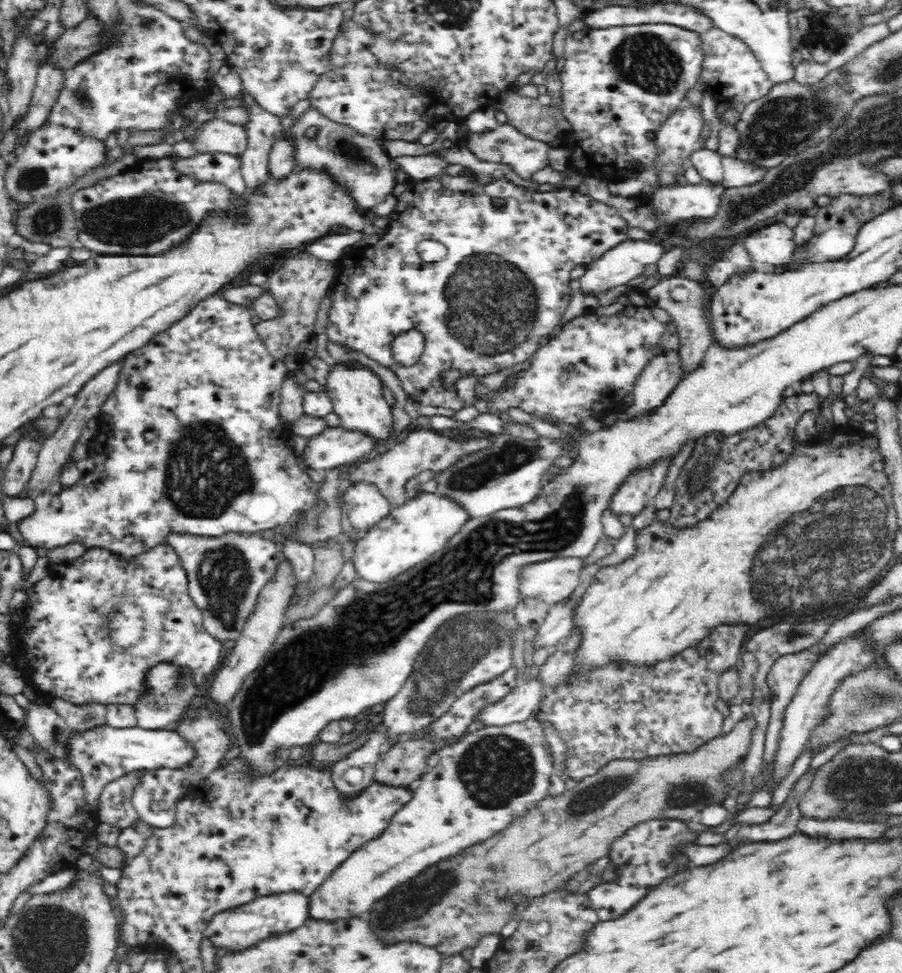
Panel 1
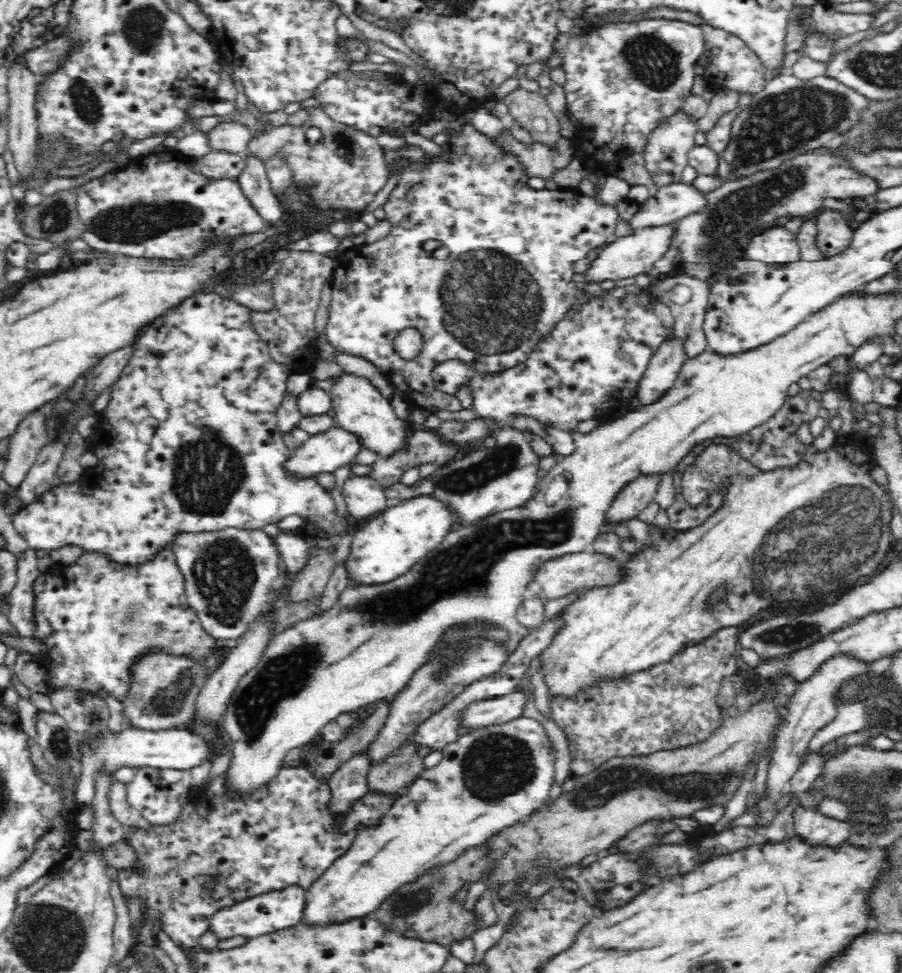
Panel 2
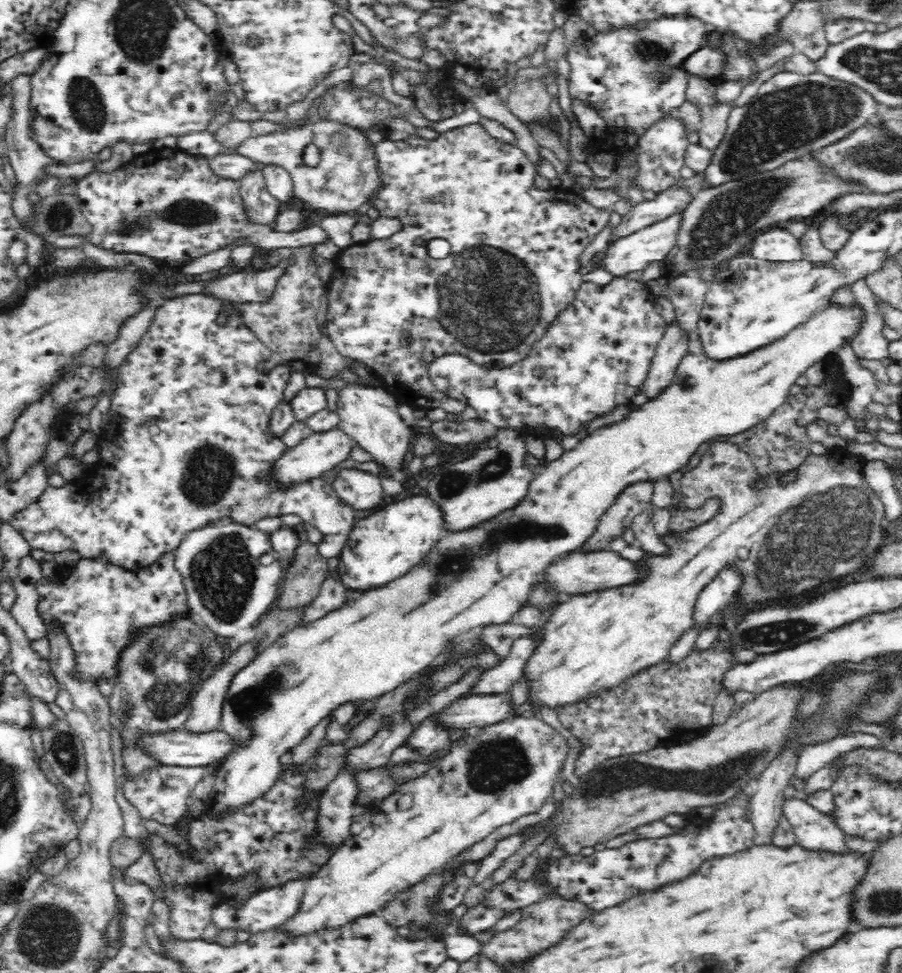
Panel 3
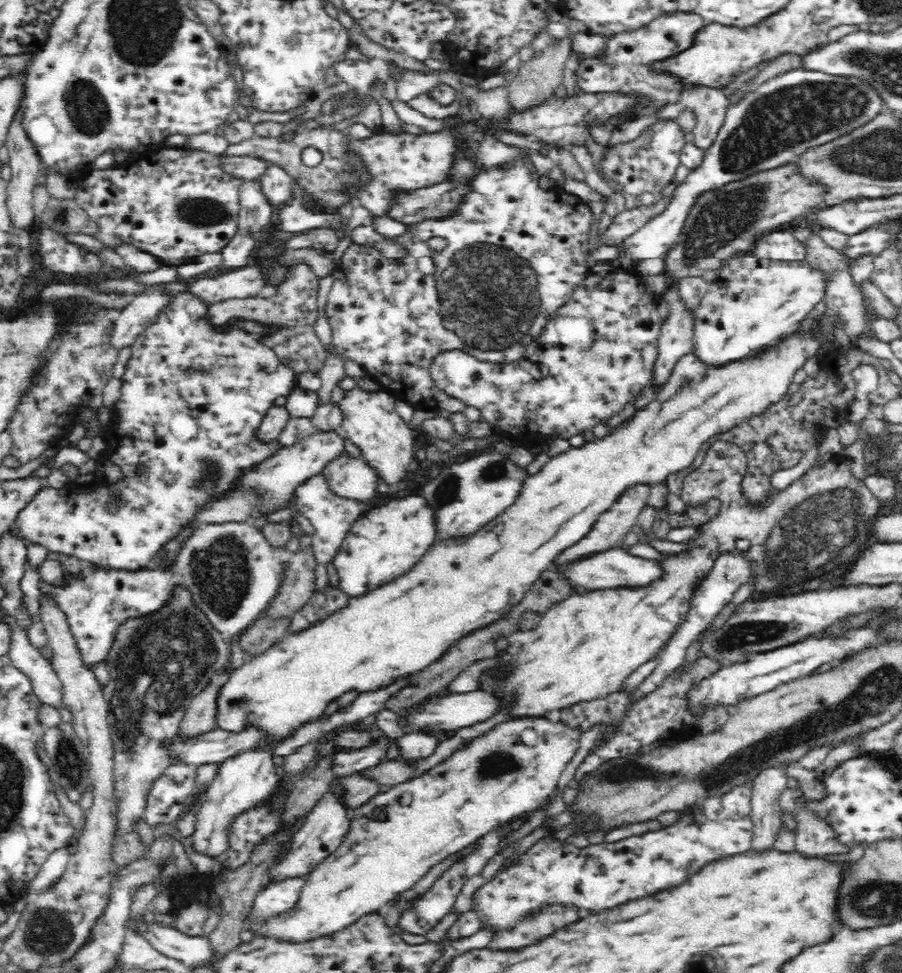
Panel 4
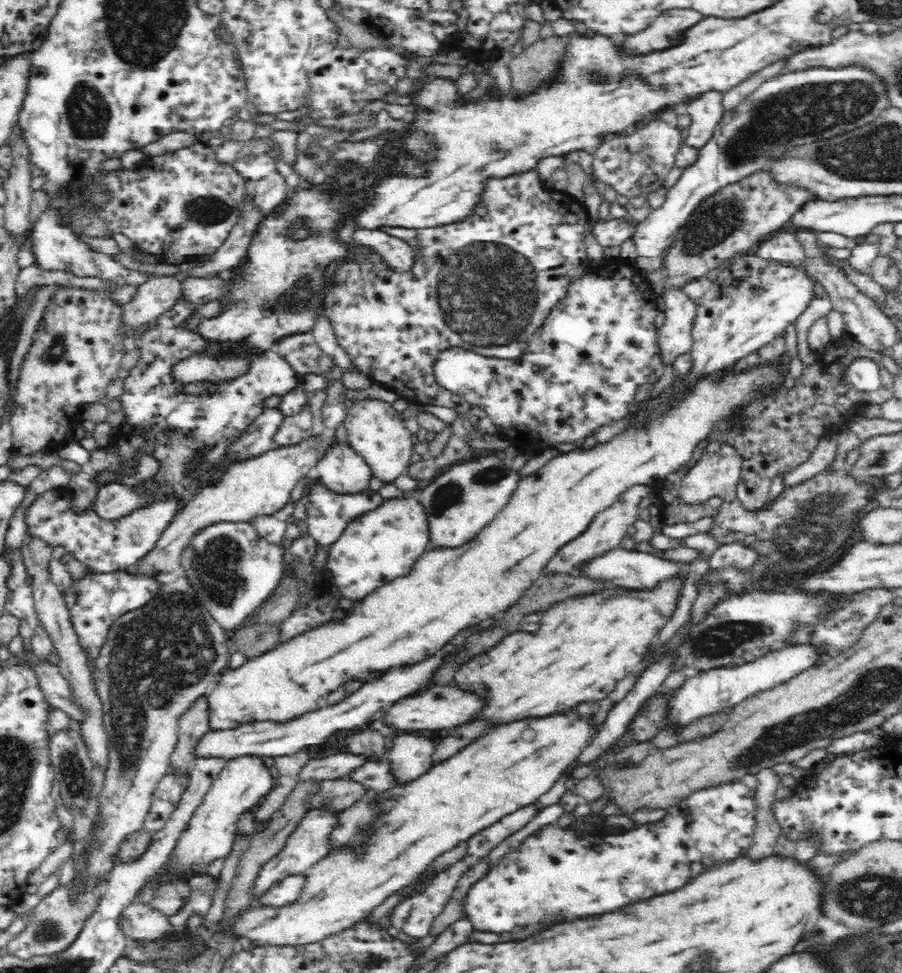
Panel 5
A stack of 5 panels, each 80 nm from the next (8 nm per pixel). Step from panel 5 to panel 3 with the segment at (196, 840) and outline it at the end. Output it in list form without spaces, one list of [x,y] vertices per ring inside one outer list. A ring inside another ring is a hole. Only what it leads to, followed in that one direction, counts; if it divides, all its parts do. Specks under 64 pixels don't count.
[[[829,306],[814,313],[808,322],[800,324],[772,344],[741,358],[721,363],[706,359],[701,351],[690,351],[676,368],[670,386],[663,388],[658,396],[649,399],[637,410],[630,411],[622,421],[588,433],[574,449],[564,451],[557,460],[547,462],[530,480],[526,494],[514,508],[476,528],[445,533],[430,550],[430,554],[406,576],[376,590],[348,591],[346,604],[340,610],[332,610],[320,620],[299,624],[294,630],[280,636],[274,644],[264,648],[235,672],[225,694],[218,728],[237,740],[239,748],[230,752],[221,762],[206,804],[208,818],[222,818],[228,814],[228,810],[241,809],[257,798],[262,798],[277,784],[282,774],[279,768],[280,757],[298,746],[316,724],[330,717],[342,704],[356,705],[362,700],[378,698],[435,664],[432,686],[414,696],[407,711],[416,708],[430,696],[446,690],[450,684],[462,678],[468,668],[486,670],[496,666],[498,658],[488,646],[482,654],[466,656],[456,664],[447,664],[444,656],[447,656],[456,640],[466,637],[474,629],[515,620],[533,585],[539,582],[546,568],[557,561],[556,556],[564,556],[580,548],[594,534],[600,516],[614,504],[626,487],[666,479],[690,462],[700,444],[713,441],[716,437],[741,433],[784,404],[796,378],[804,375],[809,367],[820,361],[826,362],[834,355],[846,337],[851,338],[858,332],[862,317],[859,306]]]

